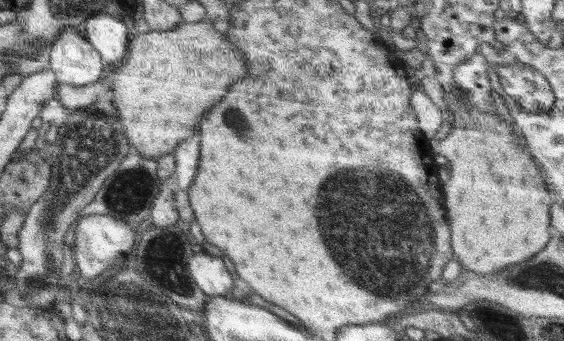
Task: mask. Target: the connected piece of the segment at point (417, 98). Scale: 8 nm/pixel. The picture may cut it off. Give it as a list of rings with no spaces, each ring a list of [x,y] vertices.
[[[421,86],[414,88],[414,91],[412,91],[412,95],[410,95],[410,105],[412,105],[414,113],[416,113],[418,129],[420,129],[428,139],[432,139],[432,137],[438,133],[438,129],[442,127],[442,117],[444,117],[444,113],[440,113],[440,108],[430,100]]]

